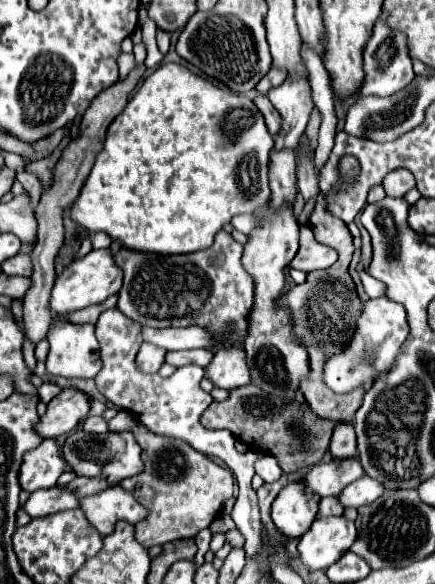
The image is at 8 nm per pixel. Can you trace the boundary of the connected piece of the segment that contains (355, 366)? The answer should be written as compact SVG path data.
M388 297L370 299L368 303L364 303L364 311L360 315L354 339L348 345L348 351L344 351L342 355L330 357L326 361L324 365L326 385L334 393L348 393L358 385L364 385L364 389L368 389L382 371L390 369L406 337L408 337L408 323L406 323L404 307L400 303L390 301Z

